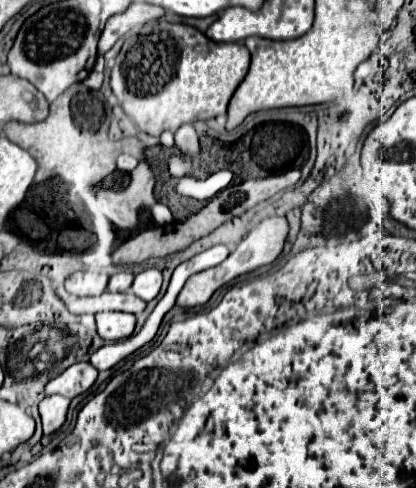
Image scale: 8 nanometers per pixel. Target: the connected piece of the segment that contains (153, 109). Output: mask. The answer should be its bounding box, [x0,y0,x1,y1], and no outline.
[111,20,251,136]

